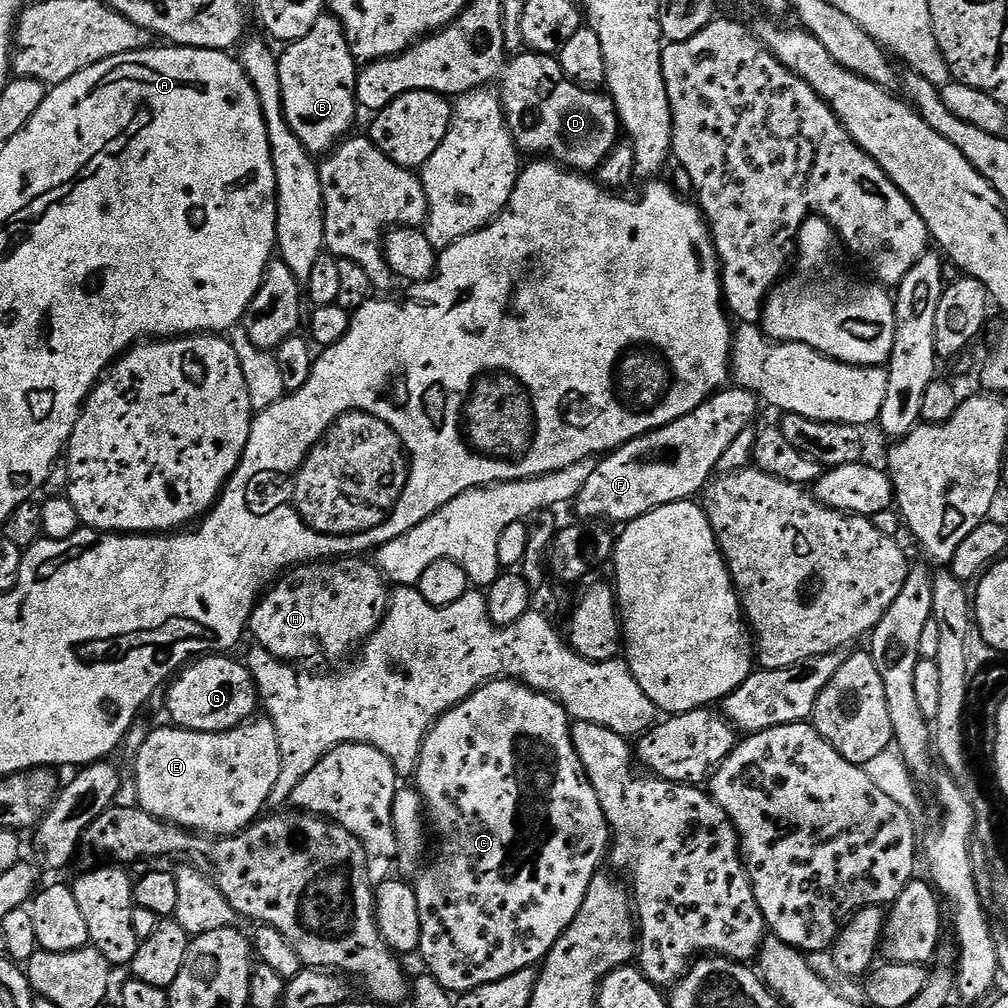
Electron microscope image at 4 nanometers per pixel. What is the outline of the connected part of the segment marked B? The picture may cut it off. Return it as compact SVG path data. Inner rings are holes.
M331 14L320 16L306 38L295 40L283 50L278 56L278 78L282 78L286 122L308 152L317 158L323 157L353 131L352 123L358 113L358 65L352 57L342 22Z

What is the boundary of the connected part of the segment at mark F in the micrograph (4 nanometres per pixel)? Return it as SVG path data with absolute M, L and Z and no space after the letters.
M728 386L719 392L715 392L706 402L702 402L702 406L698 406L698 410L694 410L690 414L686 414L682 418L678 418L678 422L670 422L670 426L662 426L658 430L654 430L645 436L639 436L636 440L631 440L629 444L623 444L621 448L617 448L615 452L609 452L597 463L594 474L590 474L590 478L586 478L586 486L582 486L580 495L574 501L574 509L576 508L577 517L580 518L596 518L592 516L605 516L608 520L620 520L619 522L627 522L629 520L637 520L638 517L644 516L650 510L661 508L667 504L674 502L682 502L683 500L692 500L699 497L703 493L706 485L713 479L714 473L720 467L720 459L722 454L726 454L726 449L730 446L730 442L734 442L734 438L738 438L738 434L749 431L753 427L752 419L756 416L756 411L762 408L761 401L755 392L746 390L739 386Z

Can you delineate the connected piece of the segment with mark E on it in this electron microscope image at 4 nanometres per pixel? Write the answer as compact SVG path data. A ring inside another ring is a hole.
M253 718L228 732L191 732L189 728L167 727L154 729L136 752L135 803L159 820L212 838L243 832L268 808L268 799L278 779L280 751L272 721Z

